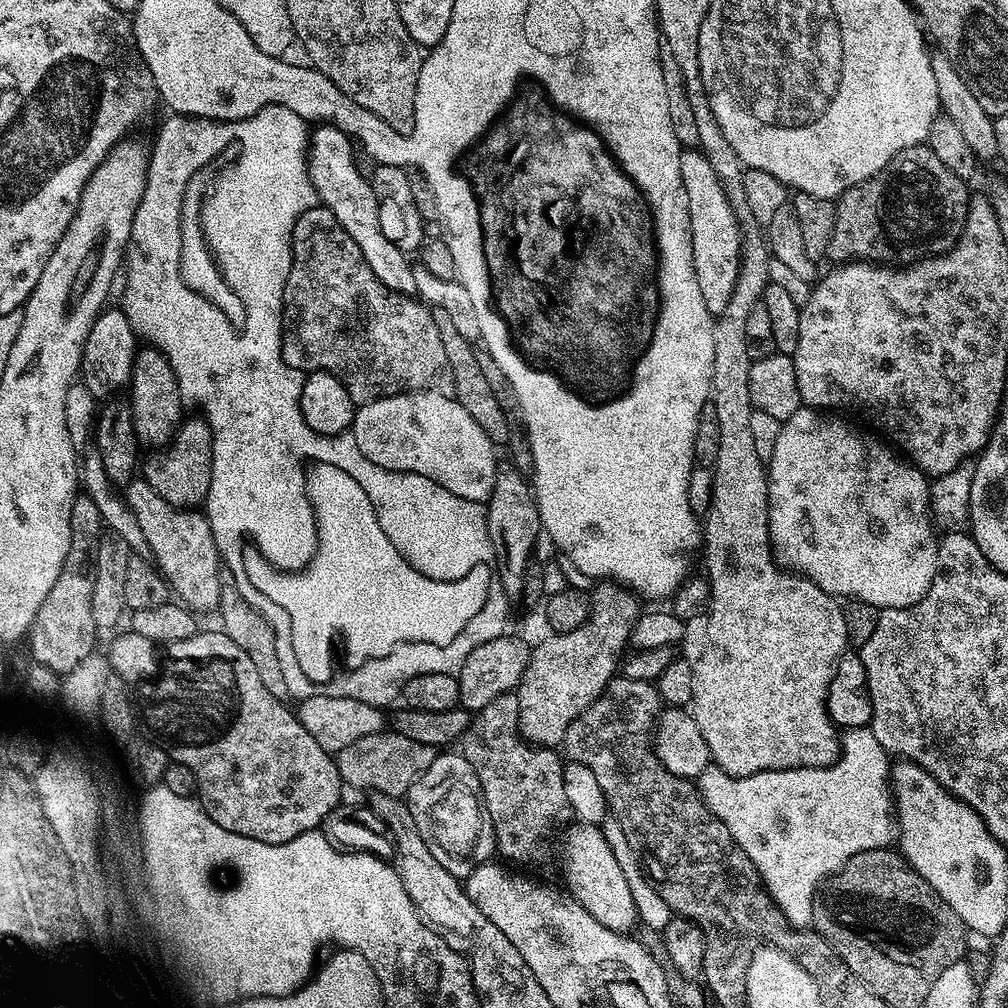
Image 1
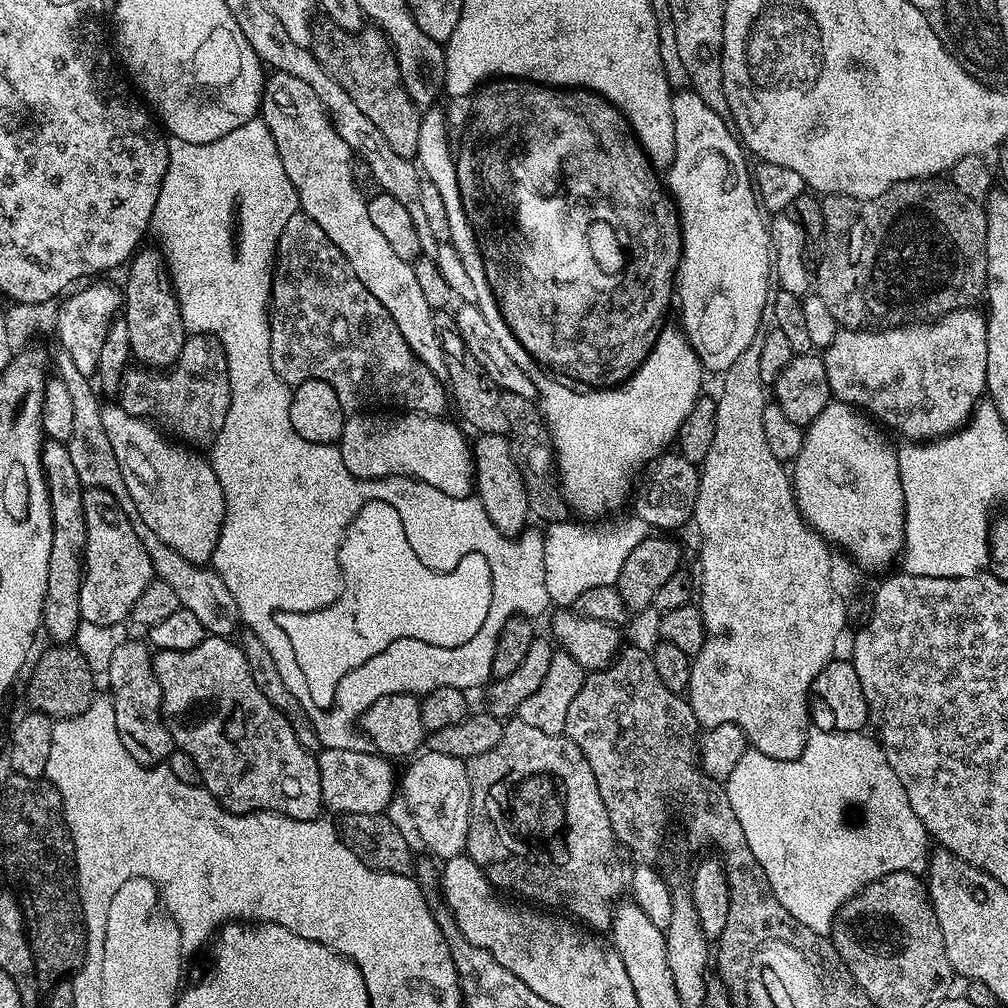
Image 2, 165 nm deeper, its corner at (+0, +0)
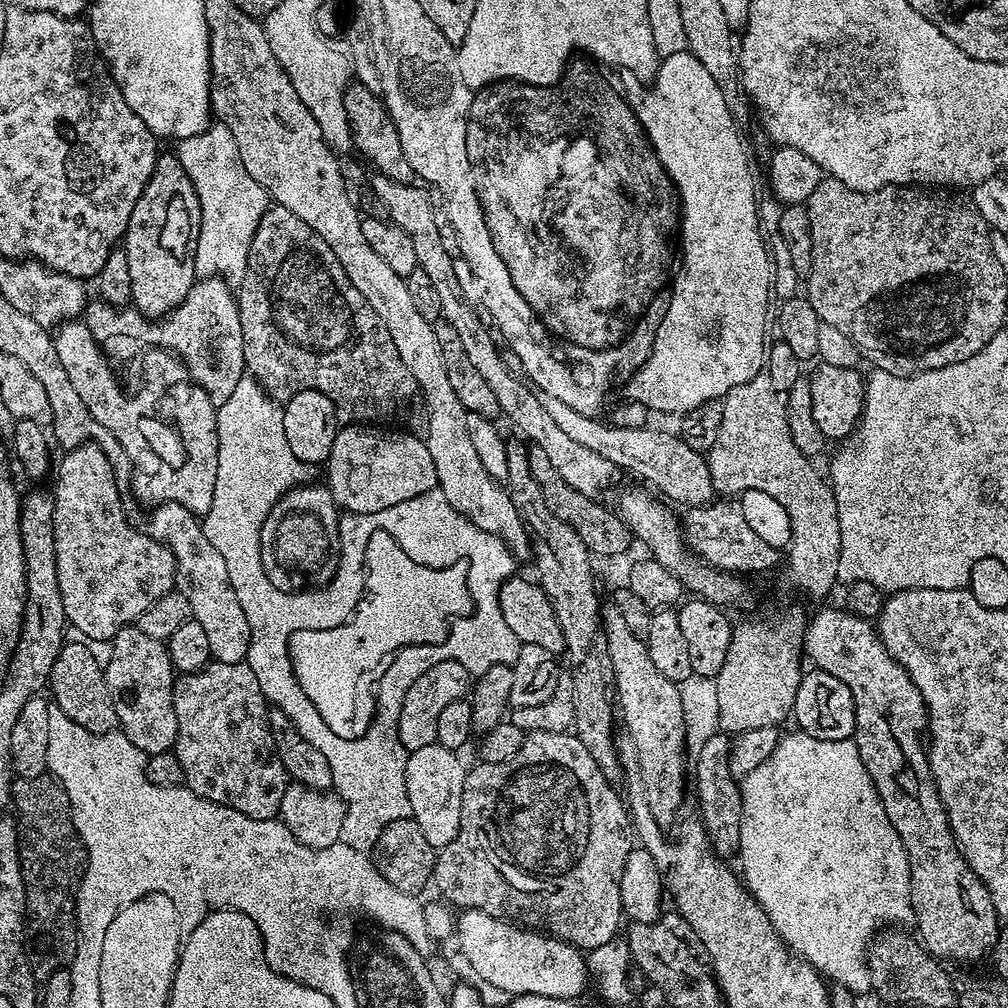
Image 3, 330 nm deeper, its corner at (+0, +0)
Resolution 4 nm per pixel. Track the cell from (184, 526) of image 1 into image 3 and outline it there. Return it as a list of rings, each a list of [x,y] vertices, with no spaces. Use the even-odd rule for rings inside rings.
[[[69,322],[59,325],[54,339],[58,360],[65,367],[66,374],[70,374],[74,390],[82,402],[86,402],[90,414],[94,414],[94,418],[98,418],[98,422],[102,422],[102,426],[106,426],[106,430],[110,430],[110,434],[122,442],[122,450],[126,450],[126,458],[130,458],[132,463],[130,479],[137,498],[148,504],[176,504],[172,506],[179,506],[196,518],[207,516],[214,502],[214,482],[218,478],[217,405],[212,404],[206,390],[202,390],[202,386],[192,380],[188,367],[167,350],[149,351],[152,353],[144,360],[144,385],[133,396],[124,396],[112,373],[113,365],[98,341],[92,337],[87,324]]]

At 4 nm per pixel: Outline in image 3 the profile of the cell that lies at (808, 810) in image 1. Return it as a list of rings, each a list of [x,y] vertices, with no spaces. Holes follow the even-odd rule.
[[[792,730],[789,736],[788,733],[781,735],[774,754],[770,754],[770,758],[766,758],[766,762],[762,762],[758,770],[750,770],[750,774],[746,774],[746,778],[739,781],[739,786],[742,794],[742,842],[738,861],[740,860],[739,871],[742,873],[742,879],[748,891],[756,897],[777,934],[801,960],[806,961],[807,964],[813,964],[817,972],[830,980],[832,978],[835,985],[846,988],[853,994],[871,993],[872,979],[868,973],[868,950],[874,937],[881,931],[879,928],[883,924],[908,926],[913,923],[914,917],[910,890],[910,862],[906,854],[906,846],[902,846],[902,838],[898,838],[898,830],[894,830],[894,826],[890,826],[890,818],[886,818],[886,810],[862,762],[862,754],[858,754],[855,739],[823,740],[799,730]]]

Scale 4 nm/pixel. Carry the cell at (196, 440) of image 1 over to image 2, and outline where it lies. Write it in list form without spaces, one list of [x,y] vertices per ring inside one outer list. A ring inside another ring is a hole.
[[[192,334],[185,339],[182,354],[178,354],[173,367],[157,372],[144,366],[129,367],[120,383],[118,403],[126,414],[151,418],[185,445],[210,446],[220,436],[226,422],[226,410],[230,410],[231,397],[222,346],[213,336]]]

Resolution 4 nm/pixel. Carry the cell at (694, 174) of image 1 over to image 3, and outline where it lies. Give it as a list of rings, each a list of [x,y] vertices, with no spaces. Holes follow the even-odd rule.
[[[686,51],[661,59],[655,84],[653,92],[645,96],[629,95],[627,102],[680,193],[682,259],[670,288],[669,309],[647,353],[648,361],[635,369],[622,390],[631,403],[643,404],[649,413],[683,414],[694,410],[694,406],[702,406],[702,402],[721,399],[734,390],[734,386],[742,386],[742,382],[750,382],[750,378],[765,371],[764,319],[768,316],[768,292],[770,296],[774,288],[774,273],[765,237],[760,237],[756,184],[752,181],[752,168],[740,141],[741,129],[726,106],[718,82],[714,82],[698,58]]]

